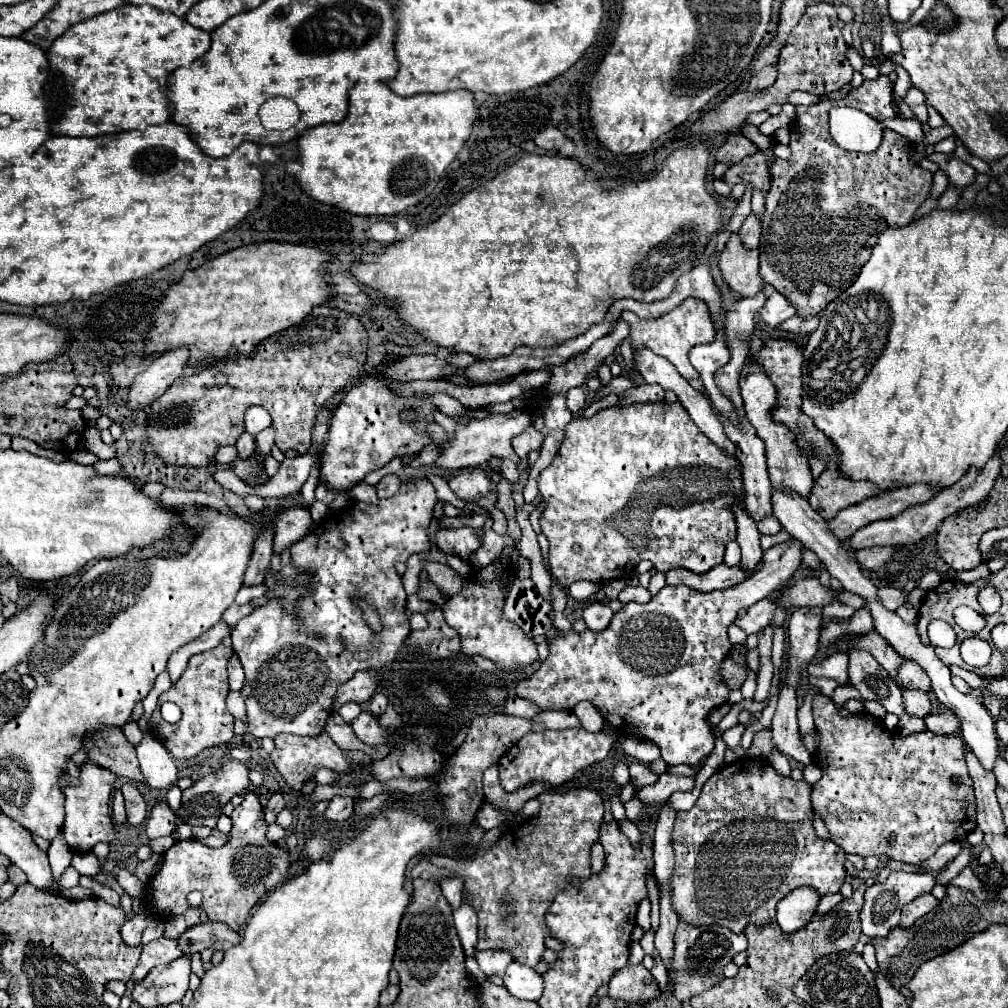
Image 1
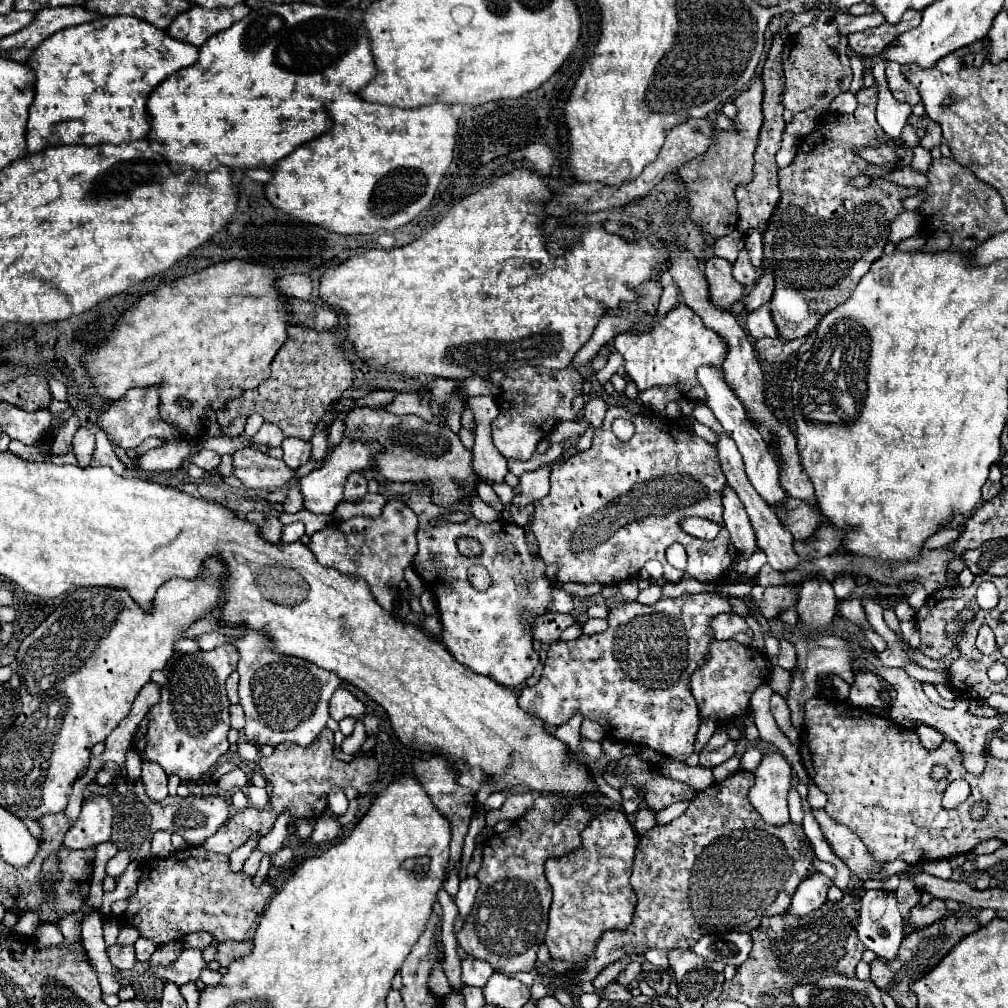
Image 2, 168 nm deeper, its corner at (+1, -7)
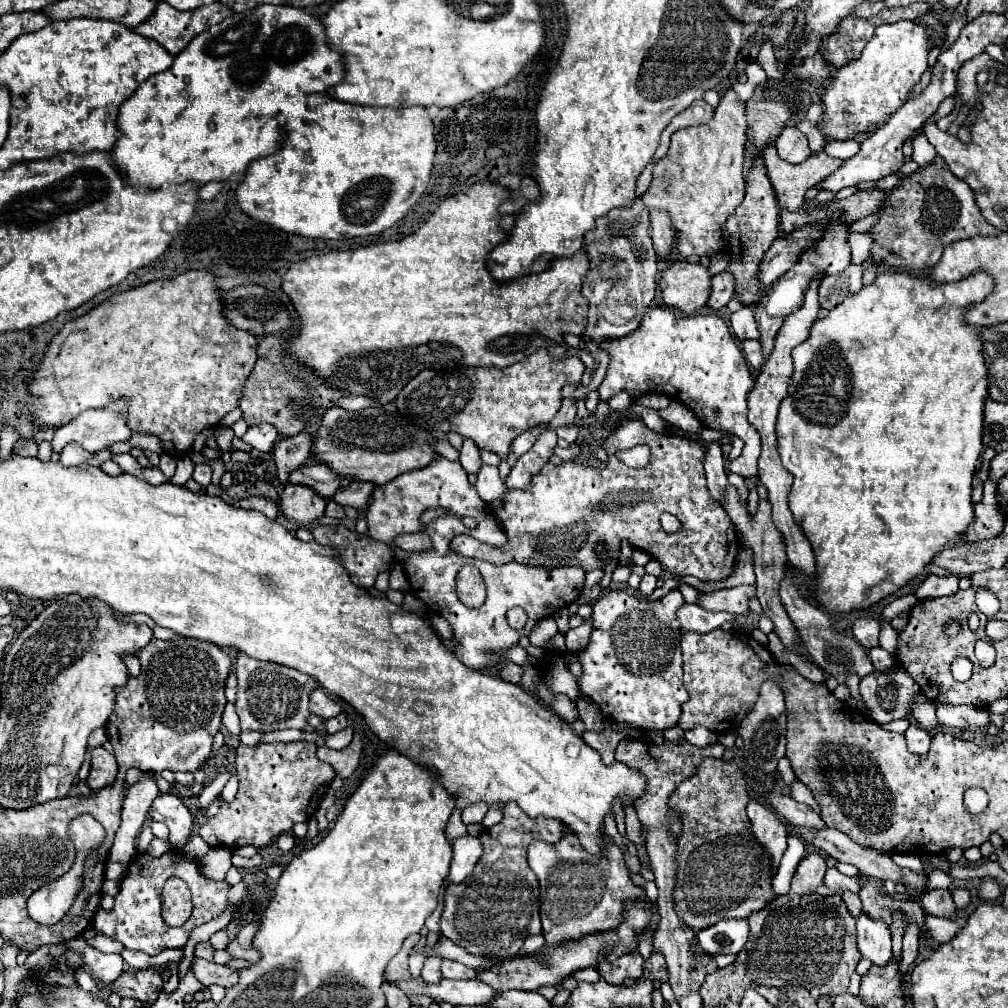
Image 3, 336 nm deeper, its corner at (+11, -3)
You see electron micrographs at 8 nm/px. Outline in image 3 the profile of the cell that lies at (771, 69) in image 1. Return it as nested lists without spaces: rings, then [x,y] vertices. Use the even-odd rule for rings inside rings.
[[[727,89],[715,111],[713,121],[701,127],[685,127],[671,135],[667,155],[655,165],[653,181],[641,195],[647,207],[669,213],[677,229],[677,249],[681,255],[713,255],[727,249],[727,219],[745,195],[743,151],[747,141],[745,103],[733,89]]]

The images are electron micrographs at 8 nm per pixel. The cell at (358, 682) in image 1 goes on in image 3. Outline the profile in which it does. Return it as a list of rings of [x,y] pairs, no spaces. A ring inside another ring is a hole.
[[[315,689],[311,693],[311,701],[309,701],[309,707],[311,707],[311,713],[317,713],[319,717],[337,717],[343,707],[329,697],[329,693],[325,693],[323,689]]]

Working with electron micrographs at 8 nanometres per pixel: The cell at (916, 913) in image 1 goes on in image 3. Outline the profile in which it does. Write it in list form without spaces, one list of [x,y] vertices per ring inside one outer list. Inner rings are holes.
[[[947,889],[925,891],[921,895],[921,907],[925,909],[927,915],[935,915],[935,917],[953,917],[957,913],[957,907]]]

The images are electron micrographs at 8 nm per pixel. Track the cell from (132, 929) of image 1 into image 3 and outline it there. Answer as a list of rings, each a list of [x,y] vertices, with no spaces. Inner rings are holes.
[[[81,935],[69,939],[67,945],[69,945],[67,951],[83,955],[85,965],[91,969],[95,979],[99,979],[103,983],[113,983],[121,975],[121,971],[123,971],[123,957],[121,955],[101,953],[95,947],[91,947]]]

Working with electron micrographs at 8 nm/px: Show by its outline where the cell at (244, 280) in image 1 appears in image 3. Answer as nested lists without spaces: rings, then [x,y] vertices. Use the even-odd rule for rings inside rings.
[[[193,269],[193,271],[187,271],[187,273],[183,273],[183,275],[175,277],[175,279],[169,279],[169,281],[151,281],[151,283],[139,285],[135,289],[129,289],[125,293],[115,293],[107,301],[103,301],[101,305],[91,309],[87,315],[79,317],[77,321],[67,323],[55,335],[55,339],[49,343],[49,347],[45,351],[45,357],[43,357],[43,361],[39,365],[39,371],[33,373],[33,379],[29,383],[29,391],[35,397],[35,403],[31,405],[31,413],[33,413],[35,421],[39,425],[59,427],[59,425],[65,425],[71,419],[75,419],[85,409],[103,409],[105,405],[109,405],[111,401],[115,401],[119,397],[129,397],[129,427],[133,431],[145,431],[145,433],[151,433],[155,437],[159,437],[169,455],[187,453],[191,449],[191,445],[193,445],[195,435],[203,427],[219,423],[219,419],[223,419],[229,411],[233,411],[237,407],[241,391],[245,387],[245,381],[247,381],[247,377],[251,375],[251,371],[253,371],[253,367],[257,363],[257,345],[259,345],[259,341],[257,341],[257,337],[253,333],[243,331],[243,329],[233,329],[233,325],[229,325],[229,321],[225,317],[225,305],[223,305],[223,299],[221,299],[223,291],[217,287],[215,279],[217,277],[215,277],[213,271]]]

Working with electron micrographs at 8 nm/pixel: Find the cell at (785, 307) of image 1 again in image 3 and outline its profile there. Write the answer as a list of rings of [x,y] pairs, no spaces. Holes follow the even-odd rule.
[[[745,305],[743,309],[735,311],[731,315],[731,329],[735,333],[737,339],[759,339],[759,329],[755,323],[755,315],[753,315],[753,307]]]

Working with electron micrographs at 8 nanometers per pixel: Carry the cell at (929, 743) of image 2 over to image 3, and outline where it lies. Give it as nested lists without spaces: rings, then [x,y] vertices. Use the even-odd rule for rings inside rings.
[[[911,725],[907,731],[905,731],[905,739],[907,739],[907,749],[915,755],[925,755],[929,751],[929,745],[931,745],[931,735],[917,727],[917,725]]]

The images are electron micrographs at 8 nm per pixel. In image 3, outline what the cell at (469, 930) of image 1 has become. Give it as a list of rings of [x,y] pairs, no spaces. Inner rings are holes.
[[[463,837],[453,843],[453,861],[451,861],[451,871],[449,871],[449,881],[459,885],[463,883],[471,873],[475,863],[479,861],[483,853],[483,847],[477,837]]]

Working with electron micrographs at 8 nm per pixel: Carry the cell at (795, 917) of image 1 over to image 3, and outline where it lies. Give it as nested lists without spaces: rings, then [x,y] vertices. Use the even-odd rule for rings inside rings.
[[[807,853],[797,865],[797,871],[791,879],[791,891],[799,895],[813,893],[823,883],[825,869],[827,869],[827,861],[821,853]]]

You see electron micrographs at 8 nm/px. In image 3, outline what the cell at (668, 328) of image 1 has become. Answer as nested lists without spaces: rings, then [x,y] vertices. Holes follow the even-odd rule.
[[[651,307],[641,325],[625,335],[625,337],[611,337],[601,343],[605,351],[609,351],[611,360],[607,375],[599,385],[599,399],[611,399],[619,391],[627,391],[631,397],[647,395],[647,393],[665,393],[671,399],[677,399],[685,407],[693,409],[697,419],[711,429],[725,429],[739,439],[743,439],[743,459],[731,461],[729,469],[743,477],[757,475],[757,459],[761,453],[761,441],[757,429],[747,421],[747,393],[753,389],[753,377],[749,373],[747,361],[741,355],[727,323],[717,315],[675,315],[671,307]]]

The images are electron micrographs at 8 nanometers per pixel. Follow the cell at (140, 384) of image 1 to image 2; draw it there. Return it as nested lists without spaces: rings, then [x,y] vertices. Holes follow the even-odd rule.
[[[129,389],[125,399],[111,403],[109,409],[97,417],[95,425],[101,431],[105,431],[107,439],[113,445],[119,445],[123,449],[133,449],[141,445],[147,437],[161,437],[165,441],[179,437],[179,433],[175,433],[175,429],[171,429],[171,425],[161,421],[159,417],[159,391],[157,389]]]

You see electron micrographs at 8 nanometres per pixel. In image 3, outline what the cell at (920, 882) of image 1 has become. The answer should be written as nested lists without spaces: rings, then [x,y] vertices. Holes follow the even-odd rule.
[[[861,913],[857,917],[857,949],[873,965],[887,965],[891,959],[891,933],[887,923]]]

